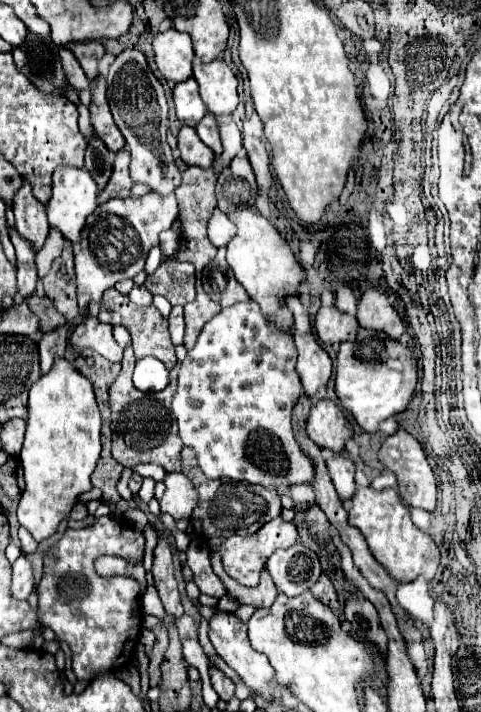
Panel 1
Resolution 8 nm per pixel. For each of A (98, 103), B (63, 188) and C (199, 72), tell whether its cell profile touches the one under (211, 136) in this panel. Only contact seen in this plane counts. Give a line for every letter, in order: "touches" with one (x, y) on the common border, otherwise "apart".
A: apart
B: apart
C: touches (213, 114)

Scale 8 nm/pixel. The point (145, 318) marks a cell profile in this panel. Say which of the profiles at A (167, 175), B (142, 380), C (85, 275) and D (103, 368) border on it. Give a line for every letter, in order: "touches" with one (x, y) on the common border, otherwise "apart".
A: apart
B: touches (158, 359)
C: touches (104, 292)
D: apart

